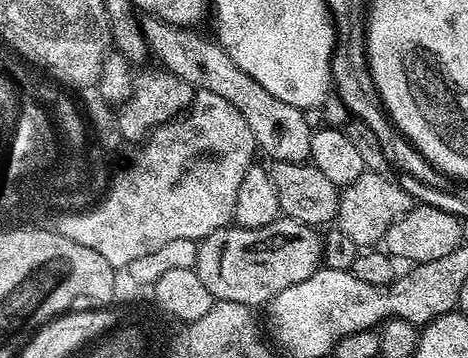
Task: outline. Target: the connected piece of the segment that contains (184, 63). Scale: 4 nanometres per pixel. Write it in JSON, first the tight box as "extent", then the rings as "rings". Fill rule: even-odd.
{"extent":[139,16,314,162],"rings":[[[155,16],[141,17],[139,24],[151,57],[158,58],[163,69],[181,77],[196,90],[209,90],[222,96],[222,100],[230,100],[230,104],[234,104],[234,108],[238,108],[250,124],[250,132],[254,132],[254,140],[263,153],[265,150],[276,162],[309,161],[314,128],[307,122],[306,113],[301,107],[286,104],[286,100],[278,100],[278,96],[270,96],[262,84],[246,76],[246,72],[230,60],[228,51],[219,41],[211,42],[196,34],[200,32],[195,29],[175,26]]]}

